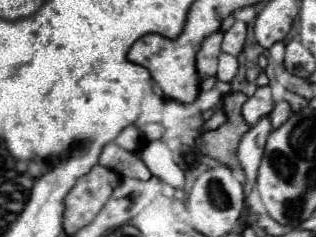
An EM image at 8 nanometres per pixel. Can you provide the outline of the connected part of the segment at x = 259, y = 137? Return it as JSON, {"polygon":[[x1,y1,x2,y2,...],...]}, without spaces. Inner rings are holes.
{"polygon":[[262,116,242,138,240,146,238,146,238,160,242,164,242,170,246,174,246,184,244,190,246,194,252,190,254,186,254,178,256,178,256,168,260,166,260,158,264,152,264,144,268,134,272,132,270,126,270,116]]}

